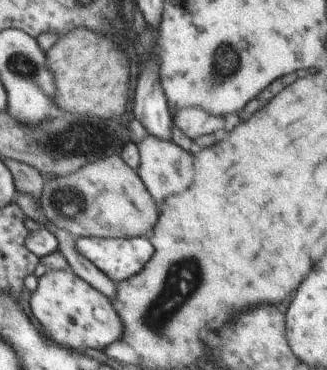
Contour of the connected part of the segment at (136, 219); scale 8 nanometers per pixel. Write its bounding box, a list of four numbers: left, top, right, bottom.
[39,153,159,238]

